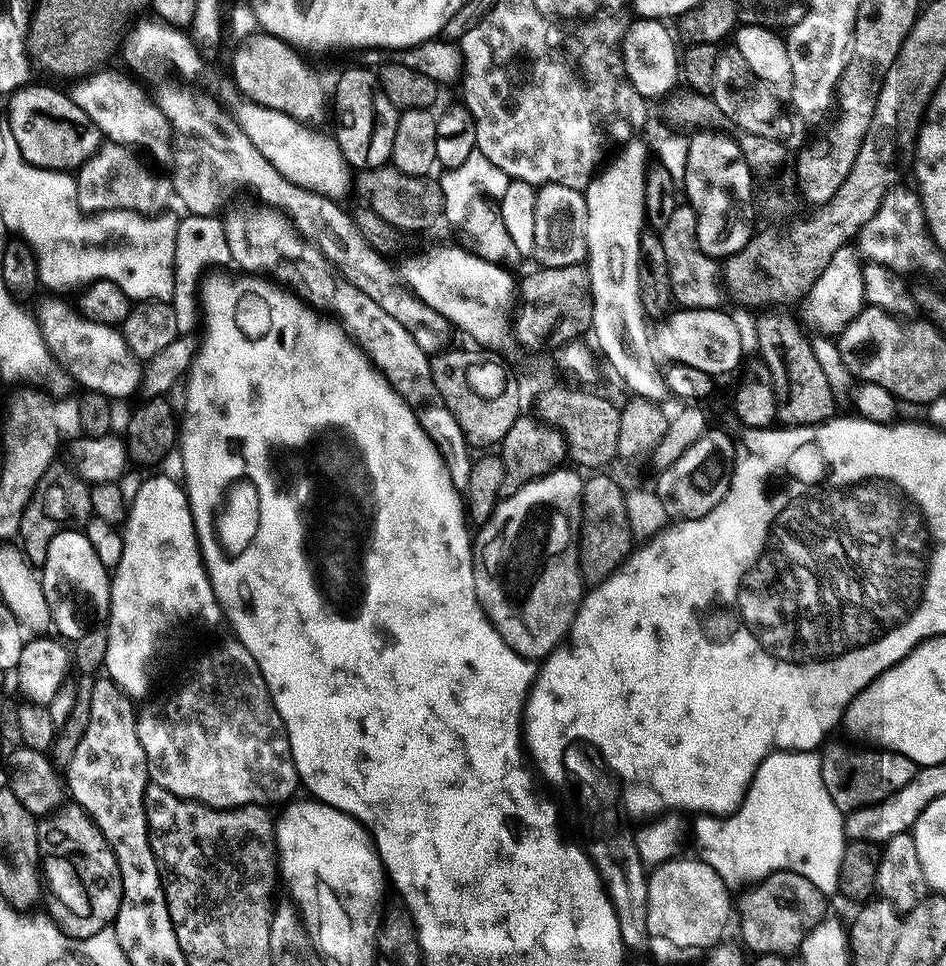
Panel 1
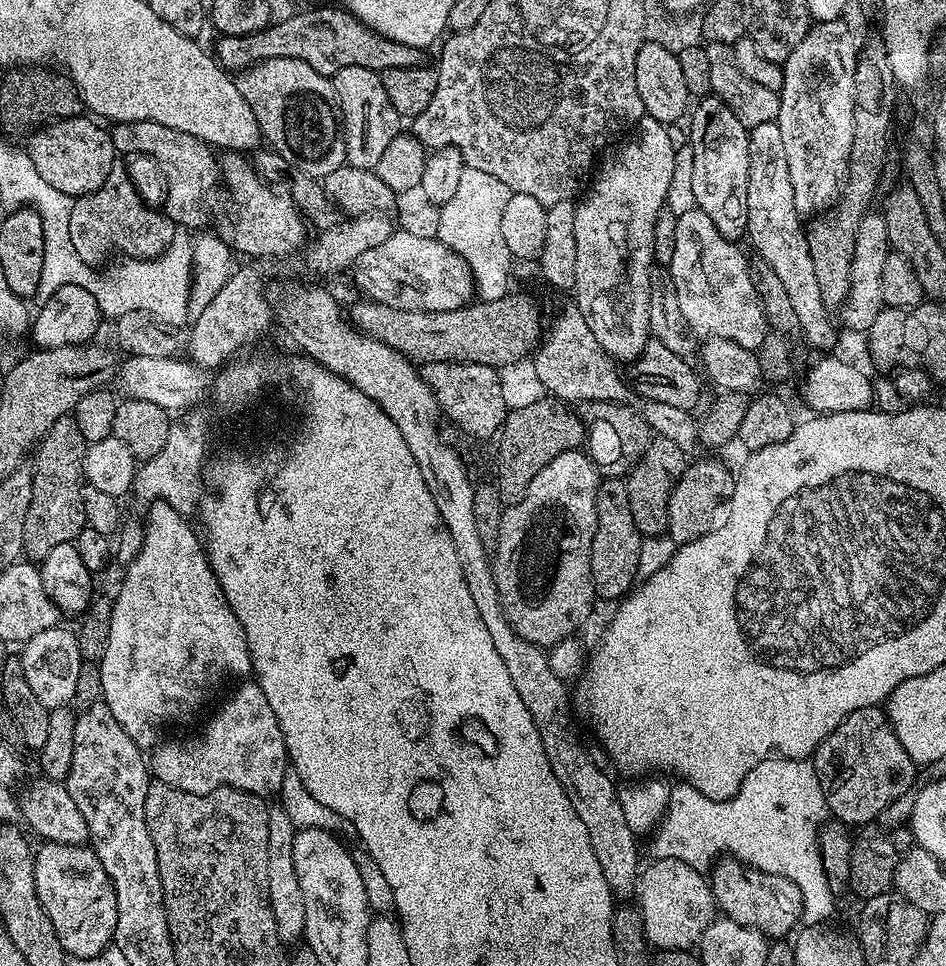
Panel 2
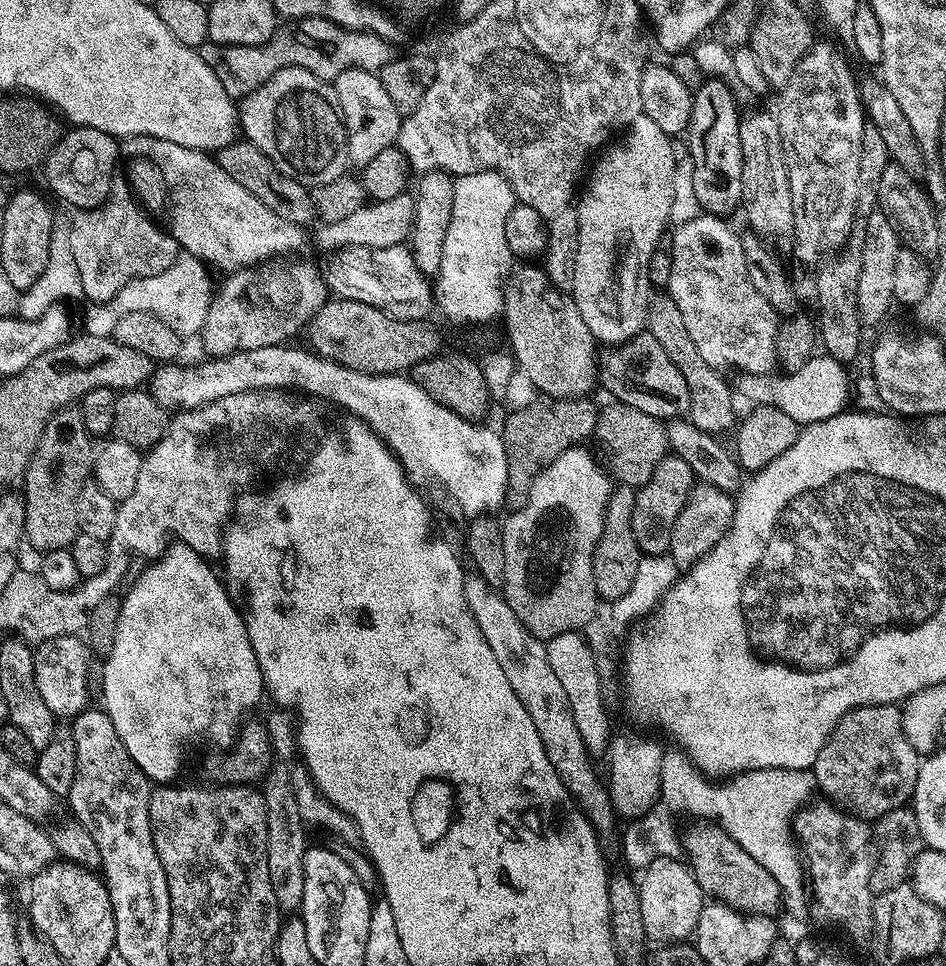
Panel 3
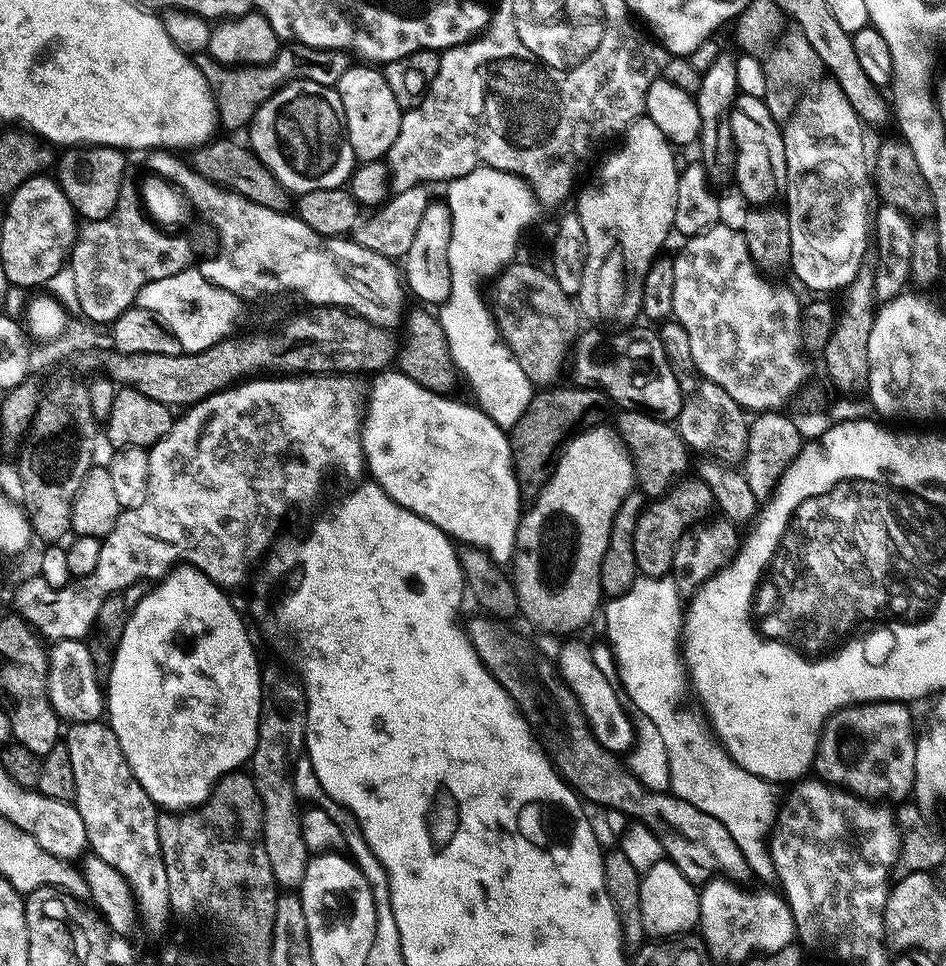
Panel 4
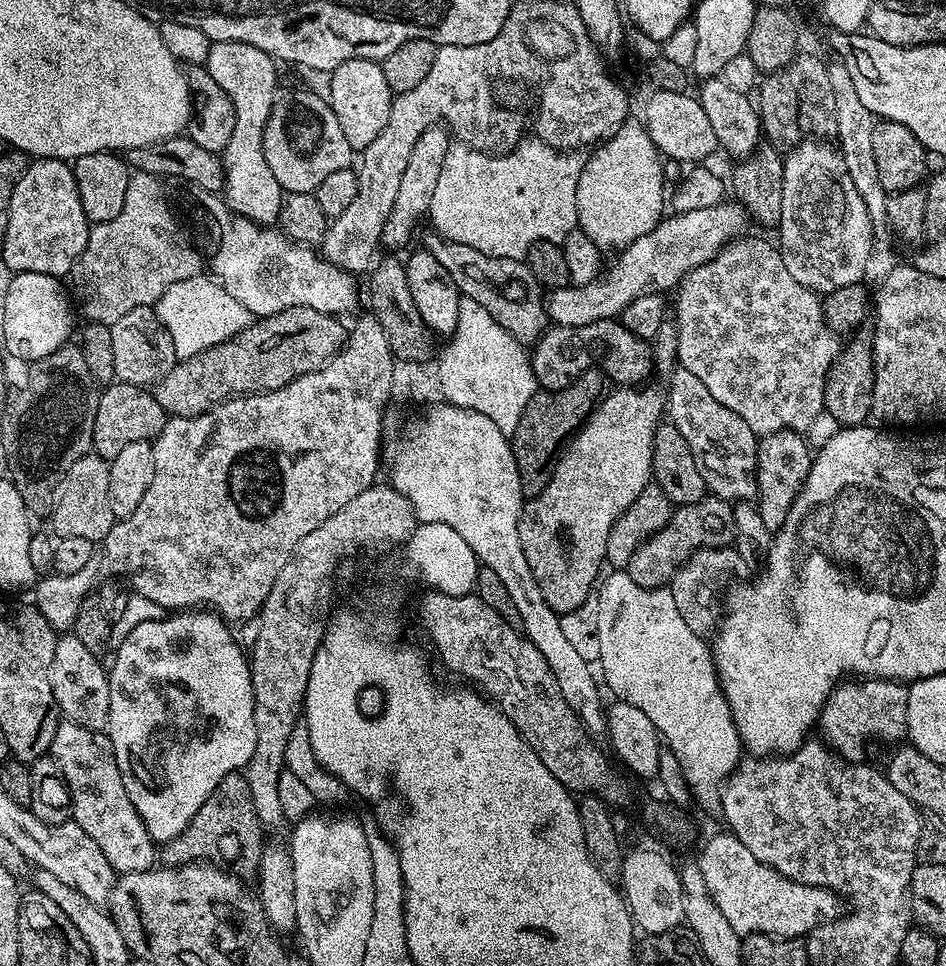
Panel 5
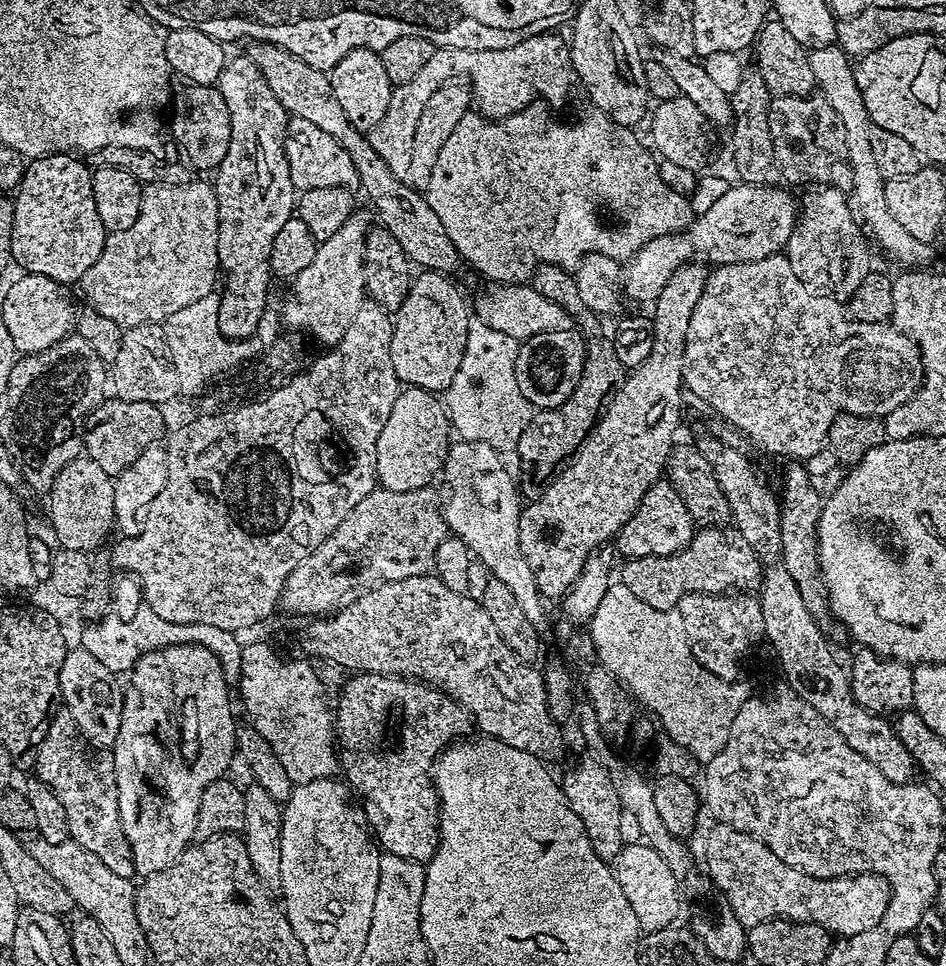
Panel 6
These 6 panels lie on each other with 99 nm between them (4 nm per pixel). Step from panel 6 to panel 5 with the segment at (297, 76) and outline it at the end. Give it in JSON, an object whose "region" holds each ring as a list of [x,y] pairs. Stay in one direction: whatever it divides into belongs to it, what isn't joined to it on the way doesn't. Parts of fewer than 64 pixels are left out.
{"region":[[[430,232],[423,247],[434,254],[457,292],[482,306],[492,320],[498,322],[521,345],[533,345],[544,334],[548,326],[544,290],[525,261],[490,257],[465,243],[447,240],[437,232]]]}

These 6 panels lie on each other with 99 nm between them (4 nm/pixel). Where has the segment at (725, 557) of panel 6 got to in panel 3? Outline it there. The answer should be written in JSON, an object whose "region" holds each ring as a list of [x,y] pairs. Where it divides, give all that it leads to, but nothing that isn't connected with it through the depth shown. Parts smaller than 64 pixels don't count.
{"region":[[[669,454],[664,457],[658,470],[654,472],[650,482],[636,489],[634,502],[634,542],[638,542],[641,553],[646,556],[663,556],[670,546],[670,530],[674,530],[674,522],[678,514],[687,507],[698,479],[690,466],[682,458]]]}

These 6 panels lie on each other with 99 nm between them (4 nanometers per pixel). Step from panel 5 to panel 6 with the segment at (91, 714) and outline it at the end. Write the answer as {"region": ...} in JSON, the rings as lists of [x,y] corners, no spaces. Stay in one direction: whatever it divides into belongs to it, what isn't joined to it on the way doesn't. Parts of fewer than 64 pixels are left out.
{"region":[[[76,646],[64,655],[60,667],[60,698],[63,707],[74,718],[80,735],[93,749],[111,749],[118,738],[118,726],[122,726],[122,706],[124,693],[117,673],[111,672],[87,652],[84,647]]]}

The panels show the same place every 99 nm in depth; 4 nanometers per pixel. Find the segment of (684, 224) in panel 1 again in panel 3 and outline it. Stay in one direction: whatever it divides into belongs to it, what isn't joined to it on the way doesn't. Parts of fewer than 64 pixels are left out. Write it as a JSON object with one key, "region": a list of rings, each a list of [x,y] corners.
{"region":[[[701,214],[673,231],[670,245],[672,265],[666,292],[672,297],[674,306],[678,306],[682,322],[686,322],[686,330],[690,330],[690,338],[694,338],[698,354],[702,354],[709,366],[717,370],[737,368],[740,372],[749,372],[752,378],[764,378],[778,364],[776,336],[782,320],[774,306],[770,306],[770,302],[754,290],[754,282],[750,282],[746,270],[746,254],[742,250],[740,236],[727,222],[719,215]]]}

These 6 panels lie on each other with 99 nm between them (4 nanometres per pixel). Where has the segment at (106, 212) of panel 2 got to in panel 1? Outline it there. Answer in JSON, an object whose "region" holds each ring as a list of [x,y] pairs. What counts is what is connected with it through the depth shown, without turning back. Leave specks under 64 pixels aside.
{"region":[[[111,142],[101,143],[100,149],[85,162],[76,173],[76,197],[81,212],[85,214],[99,214],[118,210],[137,212],[142,216],[159,216],[162,212],[170,212],[184,208],[183,198],[176,193],[176,187],[172,185],[167,175],[152,177],[146,169],[140,165],[137,153],[131,147]]]}

